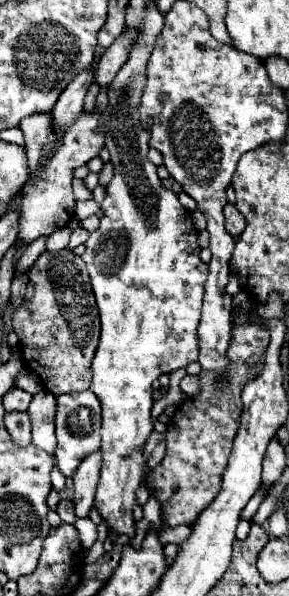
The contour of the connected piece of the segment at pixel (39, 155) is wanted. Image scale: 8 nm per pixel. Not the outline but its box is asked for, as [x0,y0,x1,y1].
[17,108,105,246]

